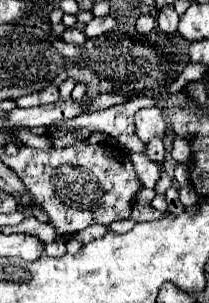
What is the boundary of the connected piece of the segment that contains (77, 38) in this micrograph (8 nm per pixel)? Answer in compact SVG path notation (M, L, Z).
M67 28L63 32L63 40L69 42L69 44L83 44L87 38L85 38L85 34L79 28Z

